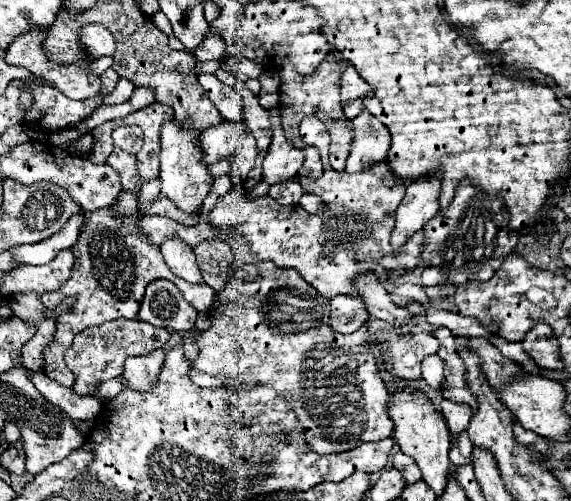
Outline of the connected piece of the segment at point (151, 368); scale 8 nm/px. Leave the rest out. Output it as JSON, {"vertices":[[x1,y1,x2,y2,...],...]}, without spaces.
{"vertices":[[158,348,146,356,130,356,130,360,126,360,126,368,124,368,124,378,126,378,126,386,134,388,134,390,146,390,152,388,158,370,164,364,164,350]]}

